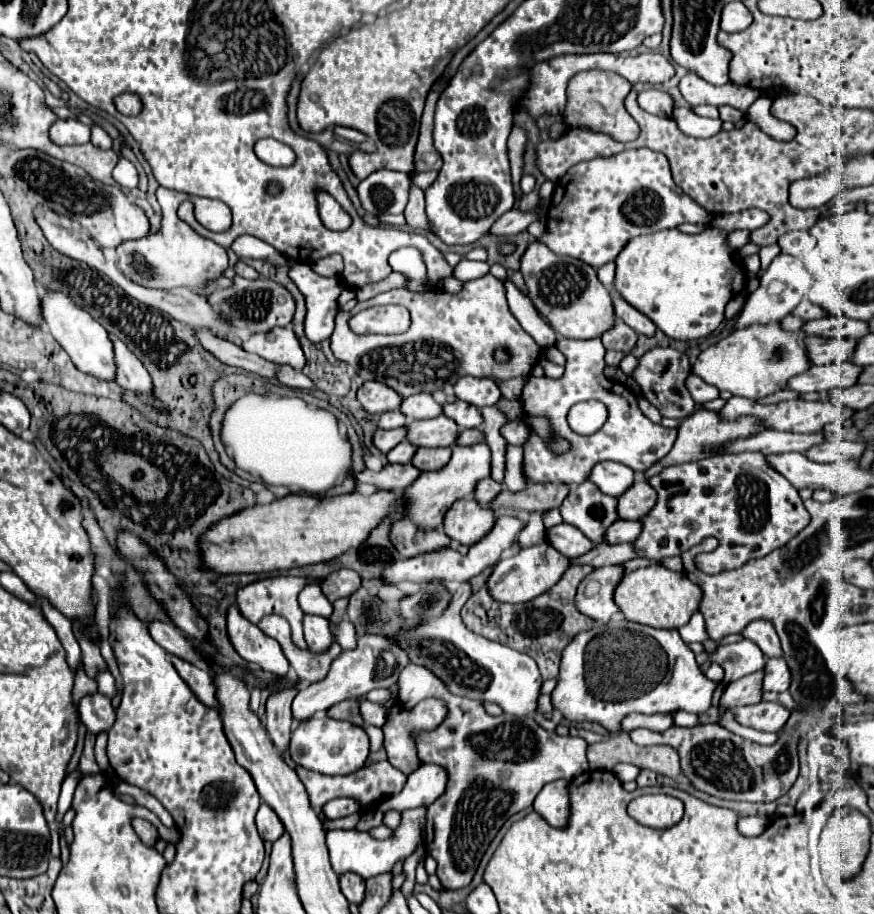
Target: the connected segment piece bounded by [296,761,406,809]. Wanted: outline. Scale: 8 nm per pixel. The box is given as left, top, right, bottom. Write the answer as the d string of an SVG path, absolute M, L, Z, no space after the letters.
M380 761L380 763L374 763L374 765L362 767L360 771L352 773L352 775L344 775L344 777L328 777L328 775L312 773L312 771L300 769L300 767L296 767L296 773L304 781L314 809L320 809L324 803L328 803L330 799L336 799L336 797L356 797L360 801L360 805L380 803L384 797L400 793L400 789L404 787L404 777L406 777L402 771L392 767L388 761Z

